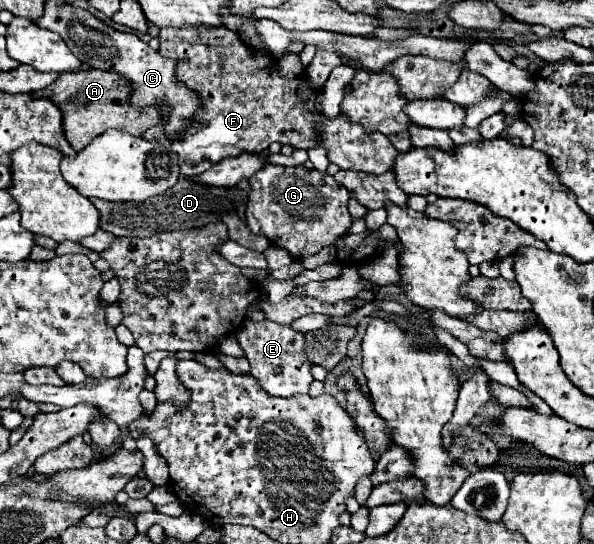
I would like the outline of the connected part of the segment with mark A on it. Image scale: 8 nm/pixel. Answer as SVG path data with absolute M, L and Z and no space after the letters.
M91 68L91 70L71 72L71 74L59 74L59 78L51 86L33 92L33 96L49 98L61 110L67 142L79 152L83 150L83 146L87 146L87 142L91 142L91 138L103 134L109 128L127 132L131 136L141 136L147 128L159 124L159 112L153 108L147 110L133 108L127 100L129 92L131 88L121 76Z

